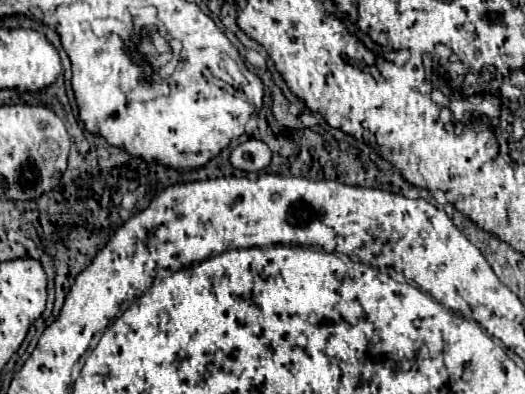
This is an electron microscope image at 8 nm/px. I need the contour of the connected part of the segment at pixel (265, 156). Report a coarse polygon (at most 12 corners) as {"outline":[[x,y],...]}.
{"outline":[[244,141],[230,153],[242,171],[268,167],[272,151],[264,141]]}

